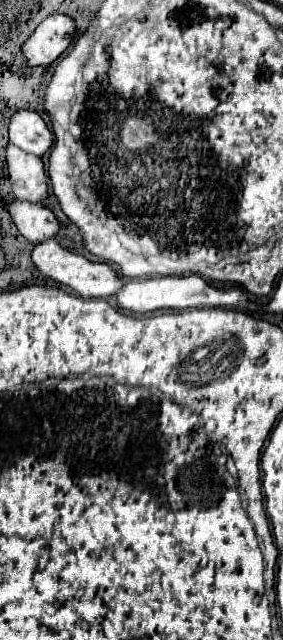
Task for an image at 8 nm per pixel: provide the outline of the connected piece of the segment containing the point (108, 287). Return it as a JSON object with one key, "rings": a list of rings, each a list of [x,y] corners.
{"rings":[[[55,240],[37,244],[33,250],[33,262],[45,276],[57,280],[59,284],[73,288],[83,298],[109,298],[109,296],[115,296],[125,286],[123,278],[109,264],[89,262],[85,256],[79,256],[79,254],[73,254],[73,252],[61,248]]]}

